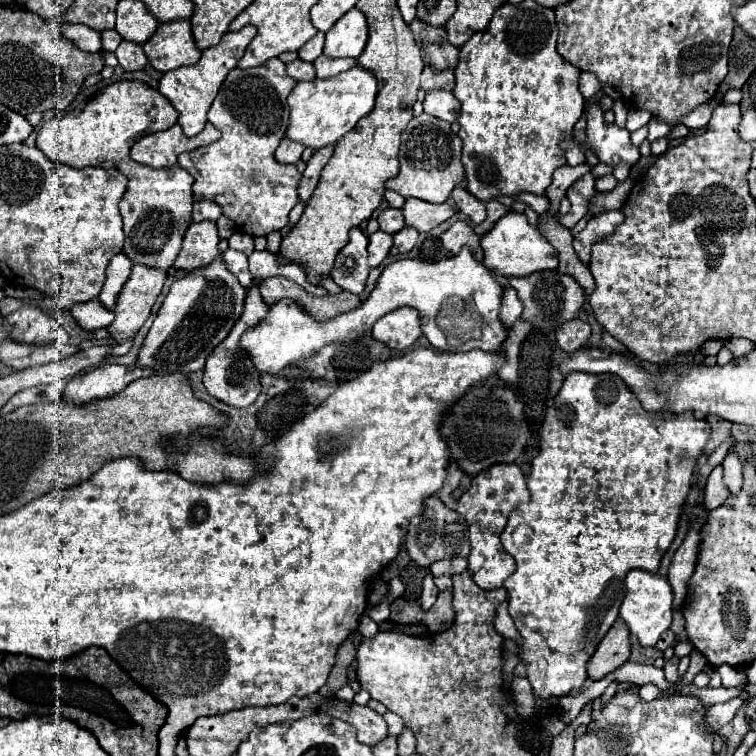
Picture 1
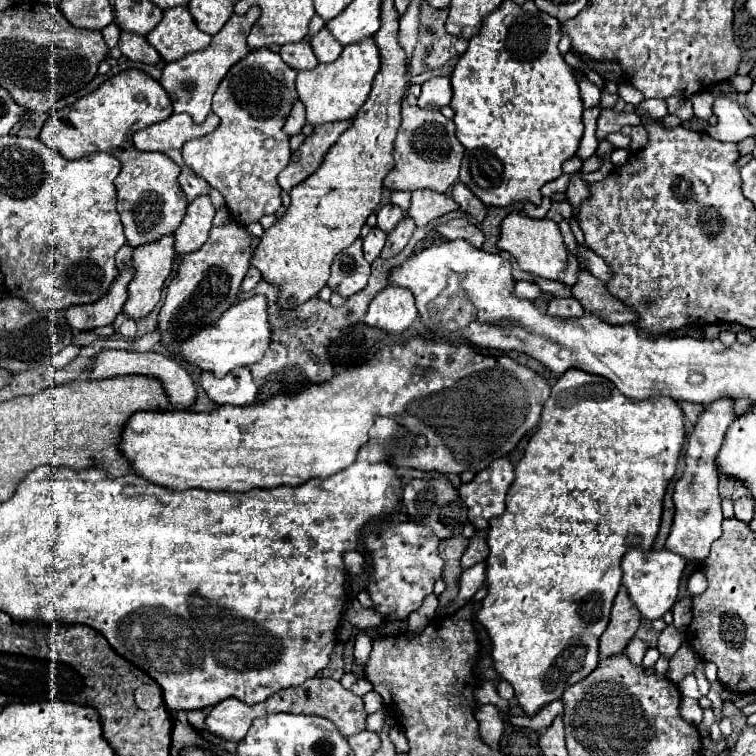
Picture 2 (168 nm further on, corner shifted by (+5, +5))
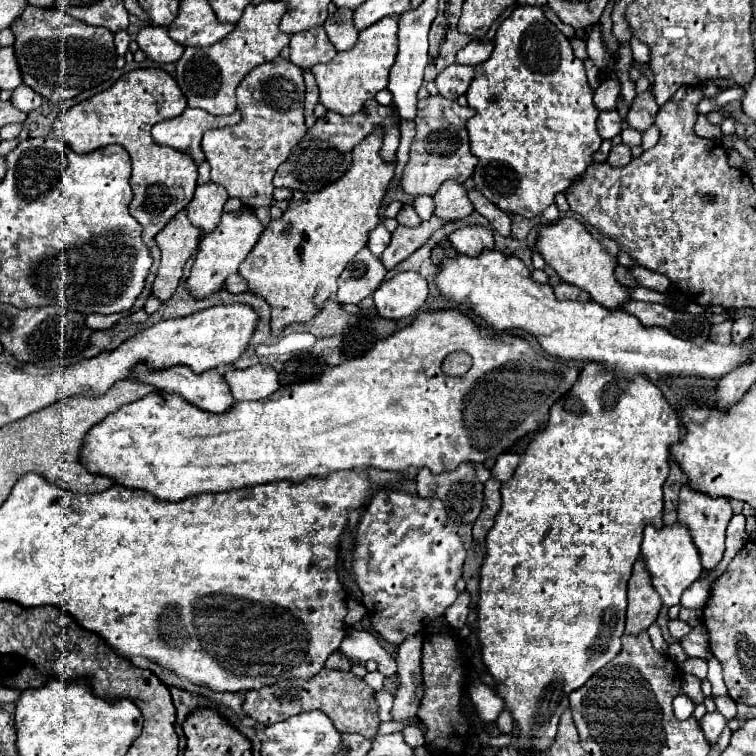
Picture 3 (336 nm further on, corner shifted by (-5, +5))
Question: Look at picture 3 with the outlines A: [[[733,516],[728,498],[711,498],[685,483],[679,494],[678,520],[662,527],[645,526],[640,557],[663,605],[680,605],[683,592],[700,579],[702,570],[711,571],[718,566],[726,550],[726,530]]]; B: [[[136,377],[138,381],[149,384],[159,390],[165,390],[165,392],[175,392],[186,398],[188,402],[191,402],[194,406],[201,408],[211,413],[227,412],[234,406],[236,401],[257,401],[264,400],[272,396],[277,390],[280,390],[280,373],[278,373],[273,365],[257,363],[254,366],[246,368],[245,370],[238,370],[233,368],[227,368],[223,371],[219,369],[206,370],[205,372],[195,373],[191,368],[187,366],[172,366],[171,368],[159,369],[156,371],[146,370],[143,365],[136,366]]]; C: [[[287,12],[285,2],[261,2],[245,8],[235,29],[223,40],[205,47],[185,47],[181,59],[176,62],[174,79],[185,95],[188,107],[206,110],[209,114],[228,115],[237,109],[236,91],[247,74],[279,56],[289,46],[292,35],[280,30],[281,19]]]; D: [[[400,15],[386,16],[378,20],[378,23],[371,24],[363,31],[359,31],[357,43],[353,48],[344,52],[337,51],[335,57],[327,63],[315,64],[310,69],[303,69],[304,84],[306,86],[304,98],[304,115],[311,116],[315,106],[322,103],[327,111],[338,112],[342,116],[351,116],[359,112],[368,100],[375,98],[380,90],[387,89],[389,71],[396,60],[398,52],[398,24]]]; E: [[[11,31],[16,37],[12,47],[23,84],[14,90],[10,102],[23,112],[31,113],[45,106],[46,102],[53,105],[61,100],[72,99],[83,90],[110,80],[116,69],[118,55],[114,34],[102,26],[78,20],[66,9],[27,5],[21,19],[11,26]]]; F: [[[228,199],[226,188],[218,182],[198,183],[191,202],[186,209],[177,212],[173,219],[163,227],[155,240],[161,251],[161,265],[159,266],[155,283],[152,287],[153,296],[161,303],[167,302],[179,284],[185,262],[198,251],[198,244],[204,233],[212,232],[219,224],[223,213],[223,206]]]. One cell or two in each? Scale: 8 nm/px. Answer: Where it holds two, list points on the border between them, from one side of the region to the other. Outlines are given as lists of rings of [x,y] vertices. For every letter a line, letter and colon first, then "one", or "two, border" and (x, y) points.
A: two, border (678, 518), (688, 528), (696, 547), (700, 564), (704, 569)
B: two, border (223, 371), (224, 380), (235, 401)
C: one
D: two, border (311, 69), (316, 85), (320, 100)
E: two, border (23, 84), (34, 89), (45, 102)
F: two, border (186, 208), (188, 218), (203, 233)

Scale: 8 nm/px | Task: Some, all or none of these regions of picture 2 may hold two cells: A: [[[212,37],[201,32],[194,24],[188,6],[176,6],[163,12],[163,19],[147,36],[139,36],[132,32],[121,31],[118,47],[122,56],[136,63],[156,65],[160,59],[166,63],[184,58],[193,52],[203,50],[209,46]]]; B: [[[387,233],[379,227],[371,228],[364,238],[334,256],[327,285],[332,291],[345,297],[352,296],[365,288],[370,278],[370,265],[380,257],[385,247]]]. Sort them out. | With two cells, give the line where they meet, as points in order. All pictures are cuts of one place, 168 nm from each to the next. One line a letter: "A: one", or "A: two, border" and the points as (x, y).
A: two, border (144, 36), (152, 47), (160, 58)
B: two, border (362, 238), (363, 257), (369, 265)

